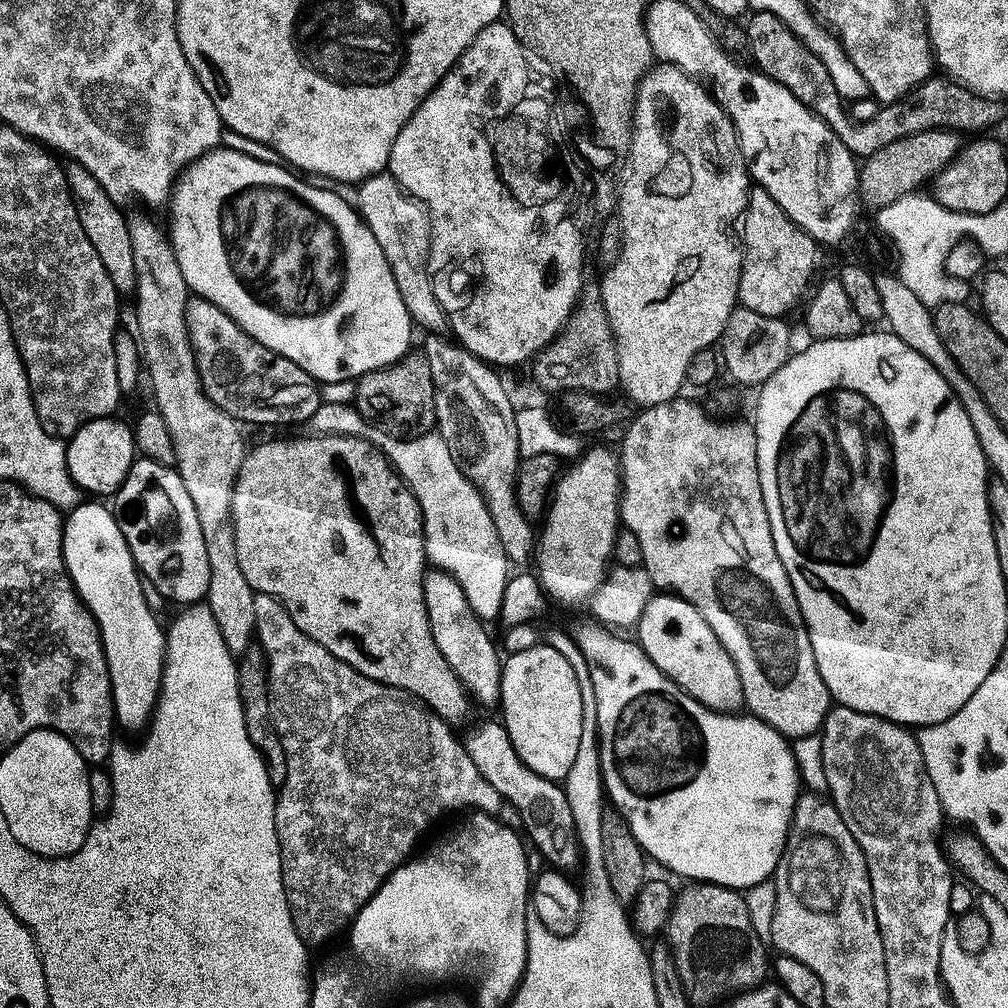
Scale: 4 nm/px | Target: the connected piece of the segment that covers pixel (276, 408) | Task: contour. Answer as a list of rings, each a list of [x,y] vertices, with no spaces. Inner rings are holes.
[[[189,299],[186,305],[188,337],[192,341],[192,350],[196,356],[196,369],[204,387],[204,395],[210,397],[223,412],[236,420],[248,424],[302,424],[309,423],[309,417],[322,403],[322,392],[312,377],[307,376],[294,362],[271,352],[258,343],[211,300]],[[304,404],[304,412],[292,412]]]

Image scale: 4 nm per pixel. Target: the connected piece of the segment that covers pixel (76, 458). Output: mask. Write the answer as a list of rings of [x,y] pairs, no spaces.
[[[117,418],[92,420],[76,429],[71,437],[68,449],[67,469],[72,474],[72,479],[77,488],[85,493],[93,492],[93,497],[115,497],[132,472],[132,466],[138,459],[136,436],[131,427],[123,424]]]

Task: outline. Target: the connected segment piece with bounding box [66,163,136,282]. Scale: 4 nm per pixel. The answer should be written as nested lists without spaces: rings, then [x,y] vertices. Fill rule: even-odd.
[[[69,163],[66,168],[68,188],[72,191],[72,199],[76,202],[76,209],[80,215],[82,226],[86,230],[86,238],[98,250],[106,270],[117,281],[122,282],[135,273],[134,246],[132,245],[132,230],[128,218],[124,218],[121,209],[108,197],[104,187],[80,164]]]

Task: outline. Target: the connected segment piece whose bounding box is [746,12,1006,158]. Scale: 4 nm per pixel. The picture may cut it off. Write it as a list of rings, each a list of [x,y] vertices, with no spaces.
[[[757,12],[747,21],[746,31],[748,33],[748,51],[751,59],[756,59],[755,67],[774,82],[786,86],[786,90],[790,90],[790,94],[794,94],[794,98],[798,98],[798,102],[802,102],[802,106],[806,106],[815,116],[822,118],[822,122],[829,124],[834,130],[834,134],[838,134],[838,138],[842,138],[842,142],[857,158],[867,158],[878,154],[878,150],[886,150],[886,146],[894,146],[894,142],[898,142],[902,138],[910,138],[914,134],[926,134],[927,132],[959,132],[961,134],[978,132],[974,134],[984,134],[987,133],[984,132],[987,128],[998,127],[1006,116],[1006,108],[1002,105],[1005,103],[992,98],[975,96],[973,92],[966,91],[959,84],[954,84],[947,78],[933,78],[927,80],[920,88],[915,88],[911,94],[899,100],[897,104],[881,107],[879,109],[881,112],[877,114],[876,120],[870,121],[869,124],[855,124],[854,121],[848,120],[848,112],[844,109],[846,101],[837,95],[834,81],[829,71],[826,70],[826,66],[799,40],[785,22],[775,17],[774,14]]]

